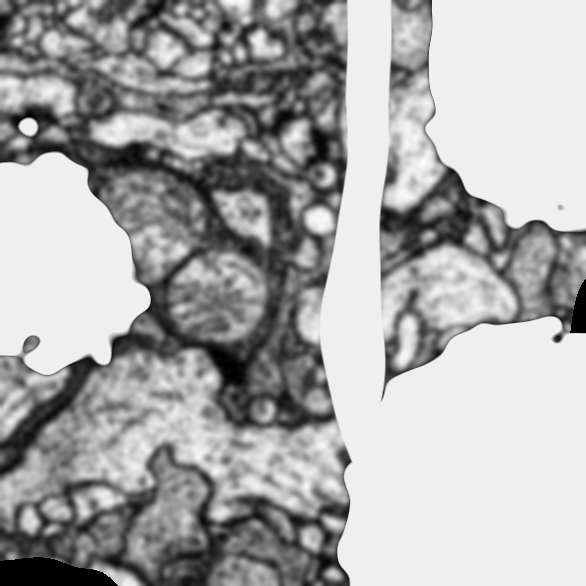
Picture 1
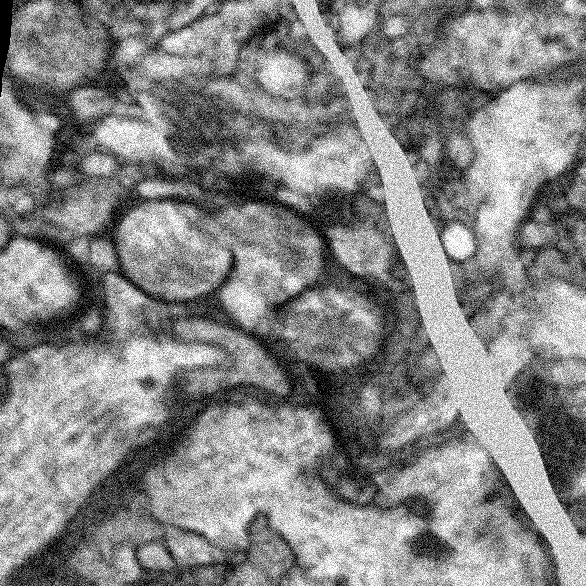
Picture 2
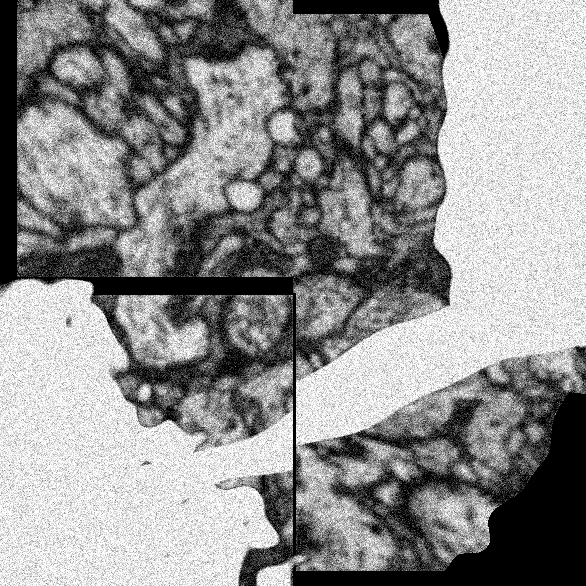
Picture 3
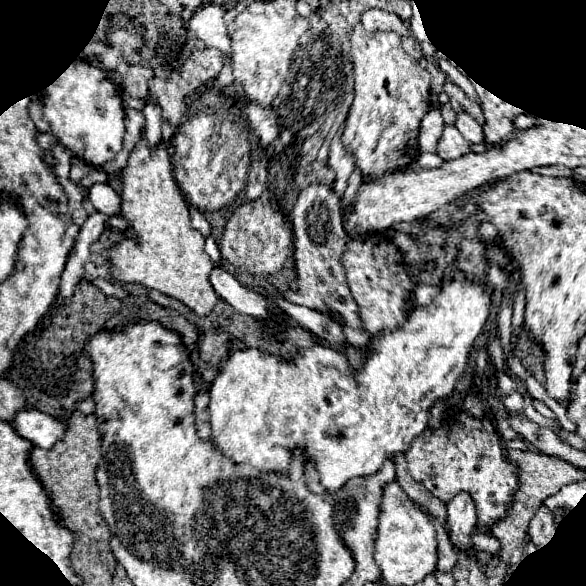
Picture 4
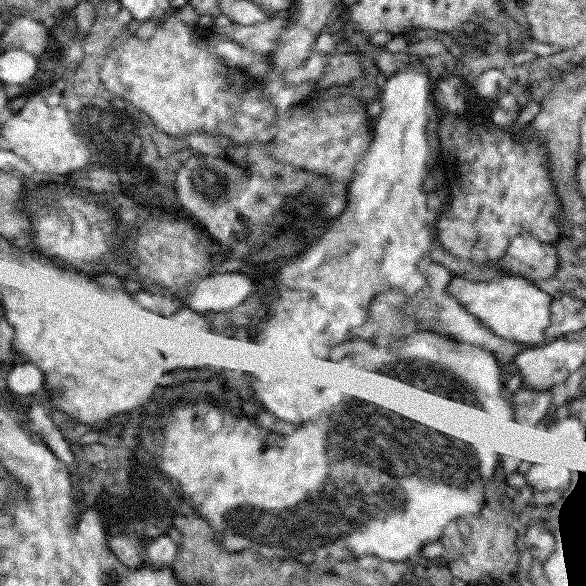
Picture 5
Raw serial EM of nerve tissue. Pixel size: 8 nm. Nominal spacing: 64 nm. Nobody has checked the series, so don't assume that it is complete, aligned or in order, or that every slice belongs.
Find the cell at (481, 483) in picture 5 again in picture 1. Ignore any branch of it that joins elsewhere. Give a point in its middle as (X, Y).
(127, 407)

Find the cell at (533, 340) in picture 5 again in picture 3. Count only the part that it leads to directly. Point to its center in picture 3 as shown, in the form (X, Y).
(85, 175)

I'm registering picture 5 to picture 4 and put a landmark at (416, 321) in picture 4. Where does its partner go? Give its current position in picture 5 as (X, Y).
(380, 132)

